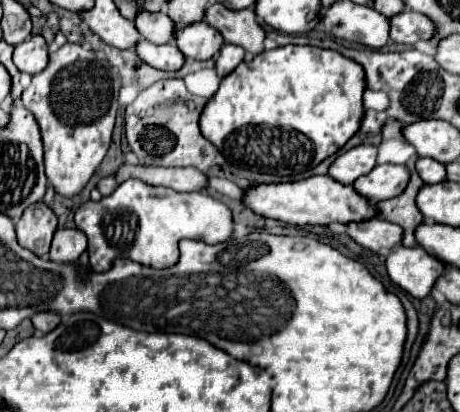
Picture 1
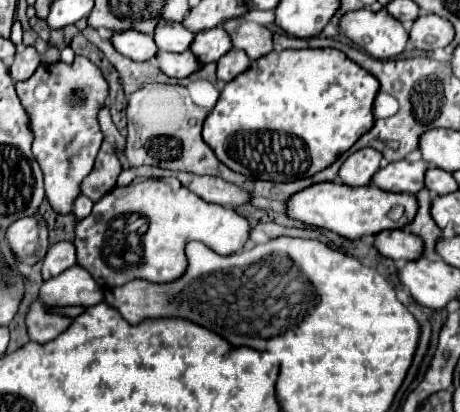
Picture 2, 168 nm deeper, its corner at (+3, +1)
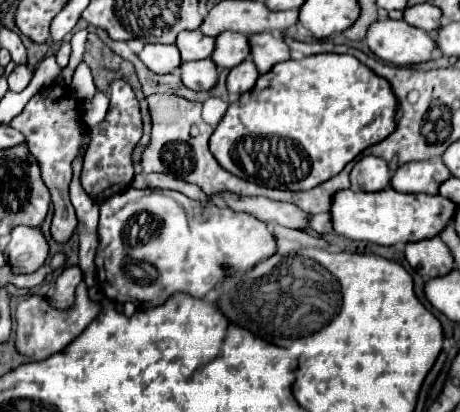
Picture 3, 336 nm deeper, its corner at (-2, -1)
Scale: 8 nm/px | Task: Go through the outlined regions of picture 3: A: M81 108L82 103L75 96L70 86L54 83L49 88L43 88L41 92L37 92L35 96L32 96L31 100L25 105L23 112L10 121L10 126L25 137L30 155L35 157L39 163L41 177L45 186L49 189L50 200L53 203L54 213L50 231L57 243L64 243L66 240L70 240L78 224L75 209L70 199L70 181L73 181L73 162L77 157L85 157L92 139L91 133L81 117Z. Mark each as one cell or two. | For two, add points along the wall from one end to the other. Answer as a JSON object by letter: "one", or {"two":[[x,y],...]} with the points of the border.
{"A":"one"}

